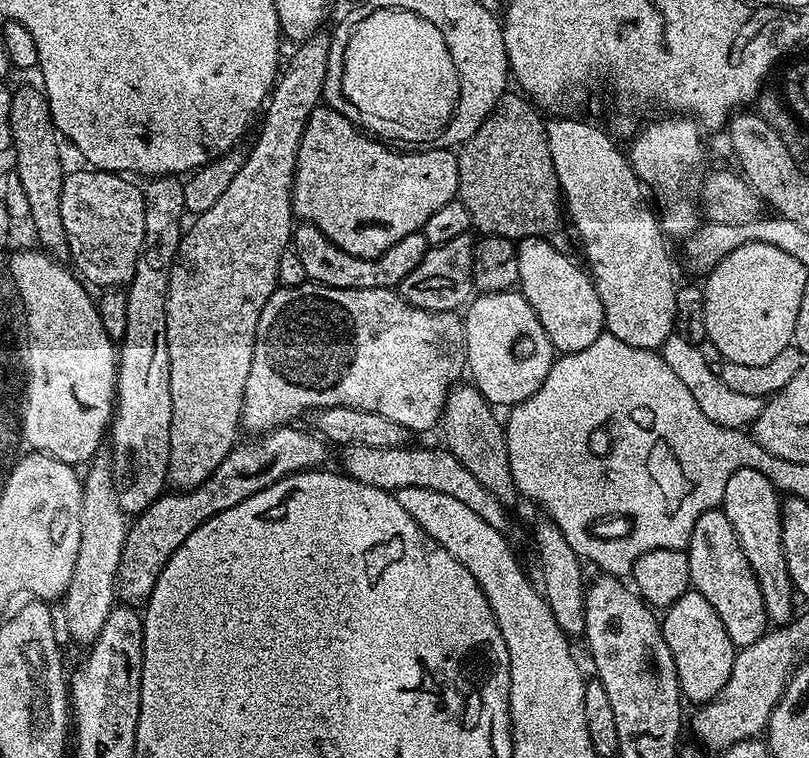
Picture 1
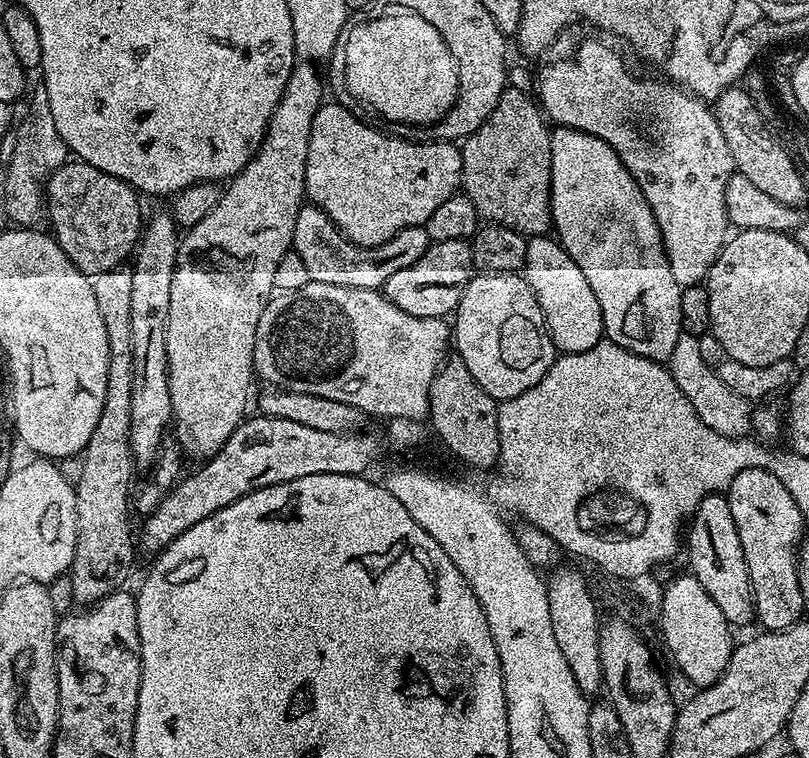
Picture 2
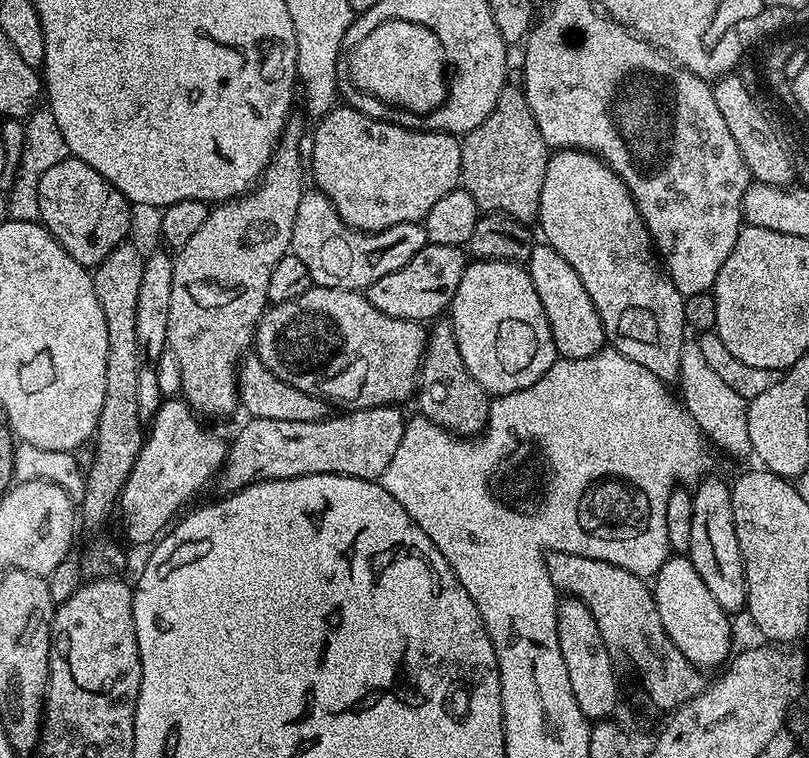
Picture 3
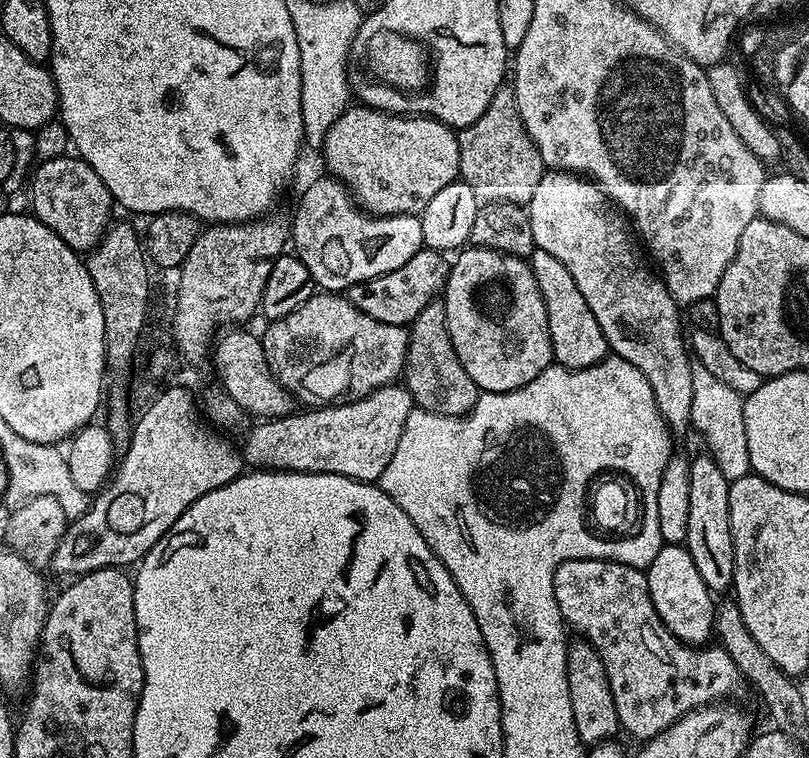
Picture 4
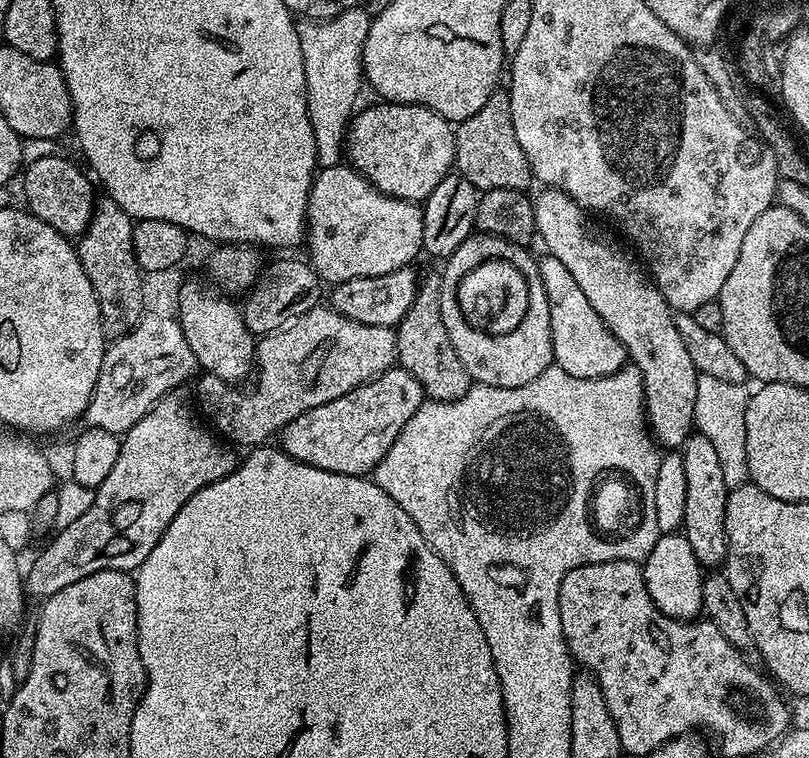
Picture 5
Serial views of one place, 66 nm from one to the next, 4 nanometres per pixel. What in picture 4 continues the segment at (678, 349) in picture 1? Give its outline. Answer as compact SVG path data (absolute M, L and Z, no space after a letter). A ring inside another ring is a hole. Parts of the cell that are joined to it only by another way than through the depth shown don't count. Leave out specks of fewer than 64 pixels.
M693 363L692 377L694 378L694 402L690 402L690 414L692 415L691 427L700 431L704 439L707 455L718 462L718 470L726 474L731 482L749 475L752 472L750 453L747 449L745 419L743 418L743 404L745 397L739 392L730 390L726 382L714 378L706 366Z

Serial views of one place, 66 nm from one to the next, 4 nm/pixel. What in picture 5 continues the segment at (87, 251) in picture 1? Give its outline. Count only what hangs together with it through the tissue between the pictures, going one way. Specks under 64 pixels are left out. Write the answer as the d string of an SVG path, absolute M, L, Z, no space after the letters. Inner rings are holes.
M40 156L37 160L31 160L27 161L22 172L25 200L23 203L27 211L42 222L54 226L54 230L64 233L65 236L79 238L92 221L94 195L92 196L93 181L89 173L64 156Z

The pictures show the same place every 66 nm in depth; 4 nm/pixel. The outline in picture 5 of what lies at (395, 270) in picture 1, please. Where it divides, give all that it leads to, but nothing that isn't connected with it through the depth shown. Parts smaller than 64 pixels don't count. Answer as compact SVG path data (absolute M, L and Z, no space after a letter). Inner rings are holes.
M341 162L329 168L320 168L315 173L312 189L308 192L308 209L306 210L306 245L308 244L307 259L310 261L313 270L320 276L325 285L335 286L346 282L355 276L377 276L378 274L390 274L399 268L407 268L413 263L416 255L421 255L424 246L424 209L419 203L411 200L399 200L393 196L382 194L365 178L359 175L355 168L347 163Z

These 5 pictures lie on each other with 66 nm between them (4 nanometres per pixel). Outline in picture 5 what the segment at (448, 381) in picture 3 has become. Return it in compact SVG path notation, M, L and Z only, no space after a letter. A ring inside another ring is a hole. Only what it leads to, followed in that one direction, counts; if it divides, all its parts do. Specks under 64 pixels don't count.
M425 275L421 279L414 302L410 302L410 310L406 310L402 322L396 325L394 331L399 367L418 378L427 399L457 400L472 387L473 378L466 366L462 366L462 358L458 358L458 350L454 350L454 342L450 342L450 334L446 334L446 326L442 322L439 275Z

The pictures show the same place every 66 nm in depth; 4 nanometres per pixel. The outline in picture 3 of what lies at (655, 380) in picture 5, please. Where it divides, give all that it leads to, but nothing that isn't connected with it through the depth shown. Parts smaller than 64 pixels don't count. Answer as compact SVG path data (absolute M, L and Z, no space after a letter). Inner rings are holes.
M553 151L536 220L545 243L558 250L582 278L582 286L598 310L605 341L660 380L679 381L686 297L664 271L632 192L616 172L590 152Z

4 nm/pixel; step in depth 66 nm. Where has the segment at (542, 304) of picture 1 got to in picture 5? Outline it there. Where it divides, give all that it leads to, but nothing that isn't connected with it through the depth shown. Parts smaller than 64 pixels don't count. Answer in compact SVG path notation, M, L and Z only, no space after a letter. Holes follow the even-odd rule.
M549 254L539 257L540 277L546 290L546 302L550 306L550 334L552 335L552 358L555 367L574 374L574 378L606 378L625 367L626 353L622 342L610 334L606 322L590 306L590 298L582 294L578 282L558 258Z

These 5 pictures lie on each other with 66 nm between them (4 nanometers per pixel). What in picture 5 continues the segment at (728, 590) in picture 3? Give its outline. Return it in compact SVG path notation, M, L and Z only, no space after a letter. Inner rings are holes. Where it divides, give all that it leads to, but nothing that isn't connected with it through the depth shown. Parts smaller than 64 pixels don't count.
M689 436L682 449L684 455L684 528L682 534L690 542L690 550L698 558L701 569L716 570L728 559L726 538L726 502L729 488L718 466L718 453L705 436Z

